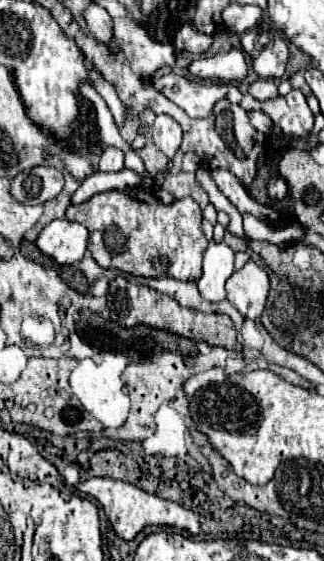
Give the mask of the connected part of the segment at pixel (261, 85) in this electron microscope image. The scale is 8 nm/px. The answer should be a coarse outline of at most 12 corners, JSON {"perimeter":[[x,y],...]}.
{"perimeter":[[258,79],[248,91],[256,101],[278,97],[272,79]]}

